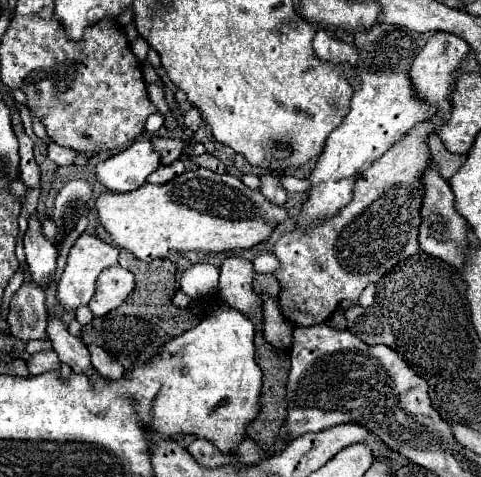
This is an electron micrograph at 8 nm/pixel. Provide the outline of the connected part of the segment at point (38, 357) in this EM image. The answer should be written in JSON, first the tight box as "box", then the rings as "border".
{"box":[26,350,70,378],"border":[[[54,350],[32,354],[26,360],[26,364],[28,364],[28,372],[32,376],[38,376],[38,374],[44,374],[44,372],[50,372],[50,370],[58,370],[62,378],[70,376],[70,366],[66,366],[64,362],[60,362],[60,358],[58,358],[58,354]]]}

